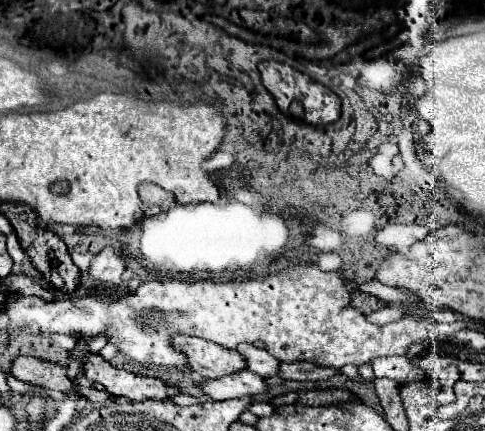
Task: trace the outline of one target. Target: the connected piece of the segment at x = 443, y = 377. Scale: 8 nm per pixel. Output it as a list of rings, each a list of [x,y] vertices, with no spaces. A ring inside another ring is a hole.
[[[447,366],[447,368],[443,368],[443,370],[437,374],[437,380],[439,380],[443,386],[453,386],[453,384],[459,380],[459,372],[455,370],[455,366]]]

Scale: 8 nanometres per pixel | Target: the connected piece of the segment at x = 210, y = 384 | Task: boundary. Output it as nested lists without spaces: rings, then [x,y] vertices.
[[[241,370],[239,374],[233,374],[233,376],[207,380],[205,384],[201,384],[201,388],[213,400],[229,400],[229,398],[269,394],[267,380],[259,374],[251,374],[251,370]]]

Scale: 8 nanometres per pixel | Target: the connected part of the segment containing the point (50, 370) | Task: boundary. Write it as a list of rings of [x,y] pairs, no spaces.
[[[19,356],[13,362],[11,374],[23,382],[29,382],[33,386],[43,386],[49,390],[67,392],[73,388],[73,382],[63,374],[63,368],[59,364],[43,360],[43,358]]]

